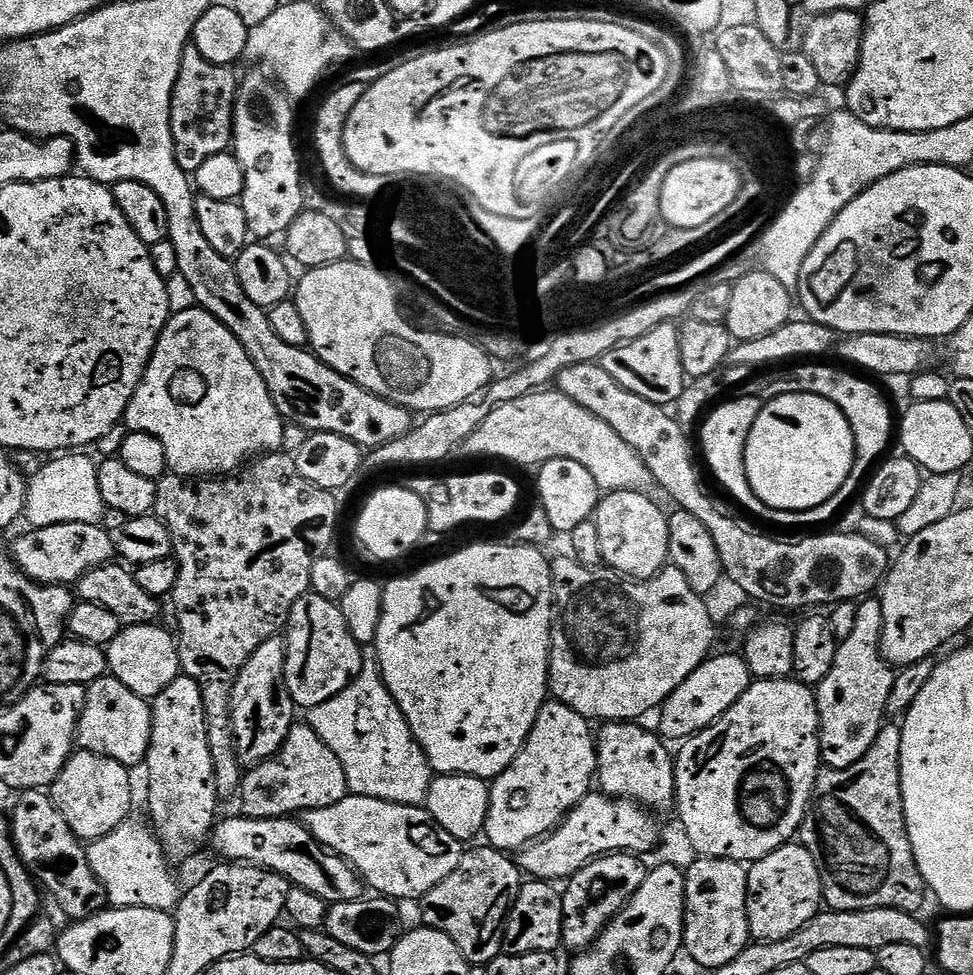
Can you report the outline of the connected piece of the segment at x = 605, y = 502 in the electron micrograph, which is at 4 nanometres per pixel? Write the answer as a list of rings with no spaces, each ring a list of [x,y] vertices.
[[[610,492],[600,497],[594,517],[604,564],[634,580],[648,580],[669,563],[668,516],[644,492]]]

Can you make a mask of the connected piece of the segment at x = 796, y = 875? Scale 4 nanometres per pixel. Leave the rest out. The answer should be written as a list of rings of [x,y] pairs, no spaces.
[[[789,842],[778,850],[766,854],[766,858],[755,861],[748,868],[748,934],[753,941],[763,942],[765,940],[781,940],[794,930],[806,926],[810,918],[821,911],[824,899],[824,887],[822,878],[818,874],[818,866],[804,845],[799,842]]]

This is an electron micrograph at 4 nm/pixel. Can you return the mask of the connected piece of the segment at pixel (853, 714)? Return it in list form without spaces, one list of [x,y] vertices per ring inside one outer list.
[[[864,598],[856,604],[858,610],[854,618],[854,627],[849,637],[840,641],[838,654],[834,654],[834,666],[822,682],[815,685],[816,705],[820,715],[820,759],[829,768],[854,766],[874,746],[880,729],[886,723],[890,690],[894,690],[896,672],[880,652],[882,638],[882,606],[879,599]]]

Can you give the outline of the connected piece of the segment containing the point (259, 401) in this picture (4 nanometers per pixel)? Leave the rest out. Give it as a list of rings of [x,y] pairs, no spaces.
[[[203,308],[173,311],[162,330],[134,398],[124,411],[123,423],[133,432],[156,436],[166,450],[168,472],[193,478],[219,478],[244,467],[261,454],[281,451],[286,421],[276,413],[262,374],[250,362],[242,342]]]

